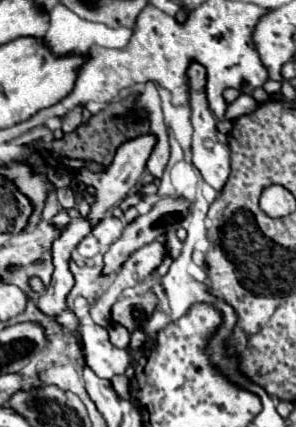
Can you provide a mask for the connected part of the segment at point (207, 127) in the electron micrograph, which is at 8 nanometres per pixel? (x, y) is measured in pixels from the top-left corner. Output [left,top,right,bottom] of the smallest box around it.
[187,64,231,190]

